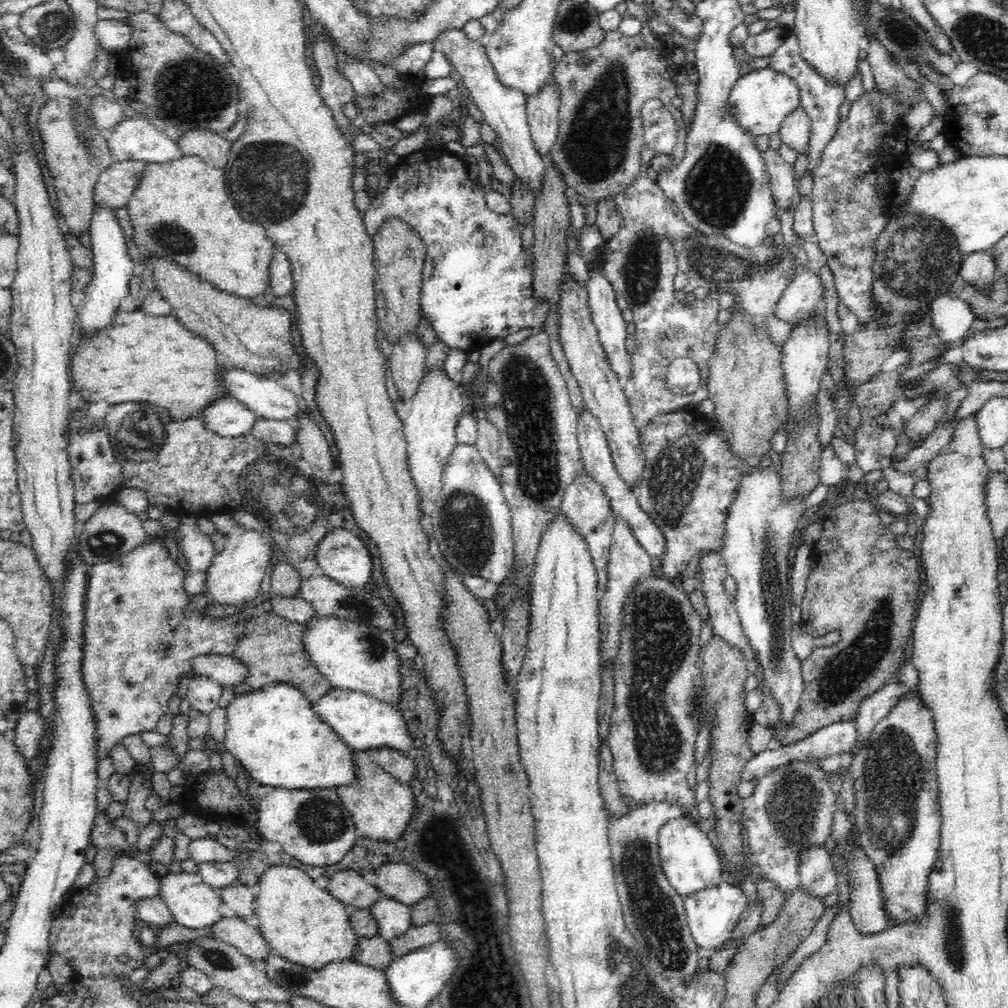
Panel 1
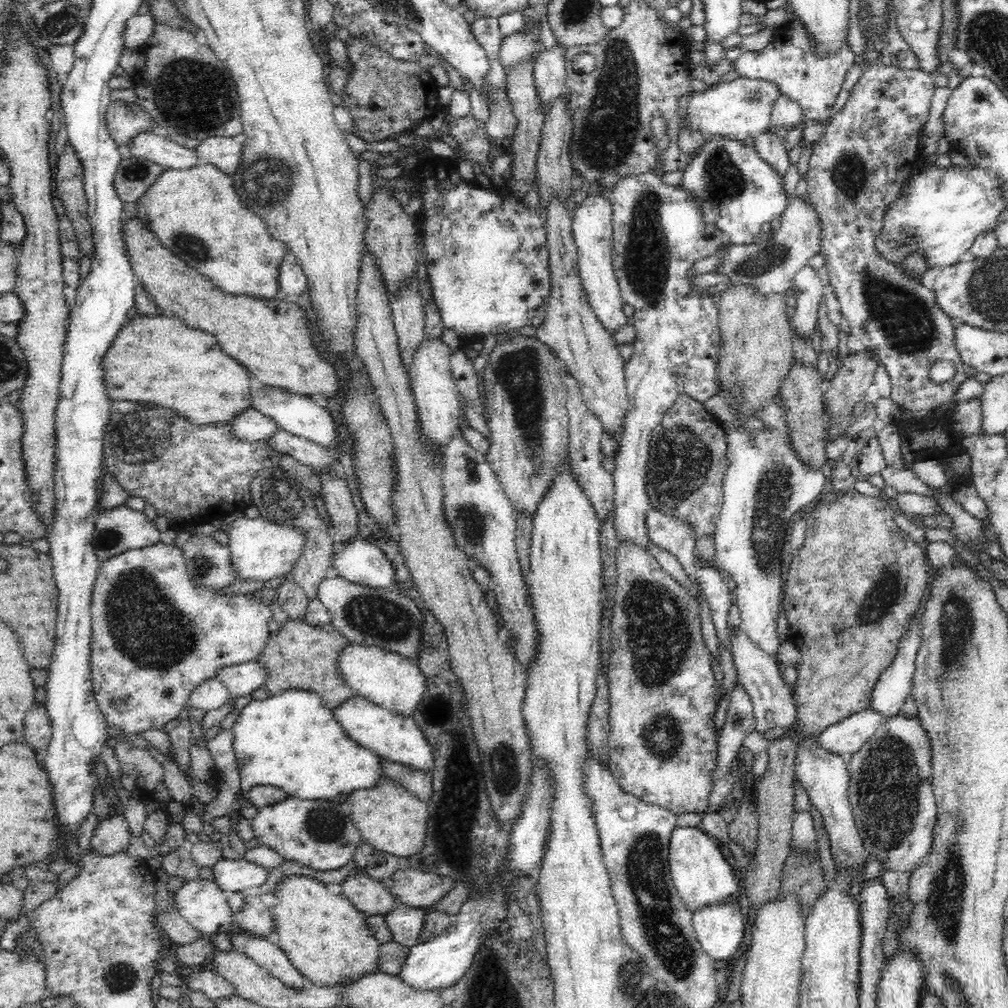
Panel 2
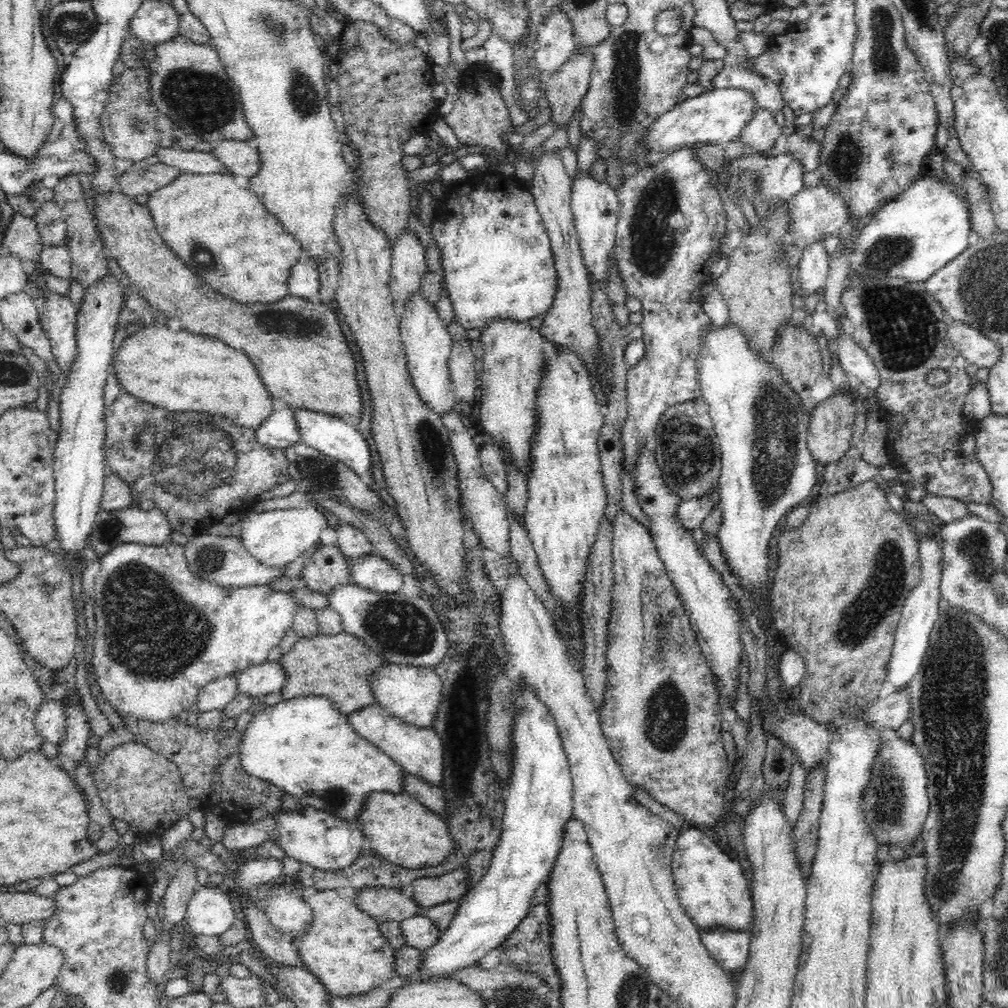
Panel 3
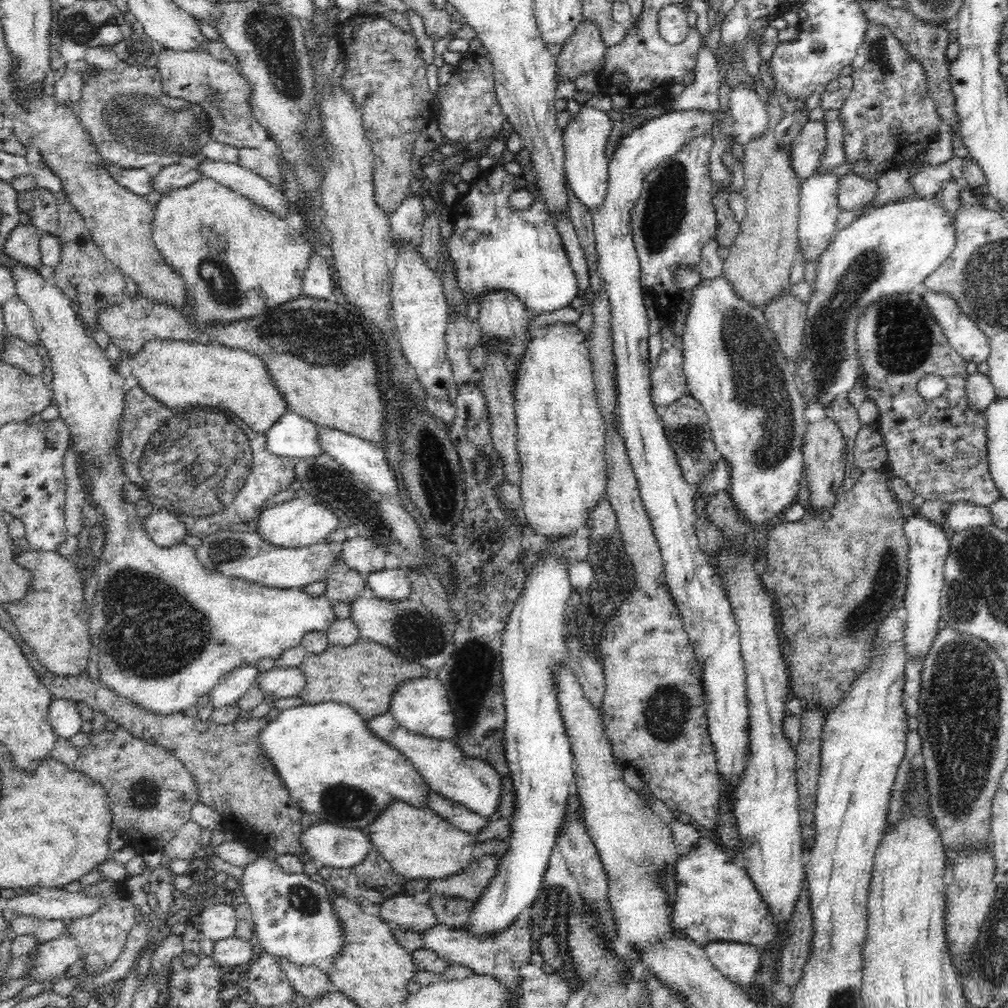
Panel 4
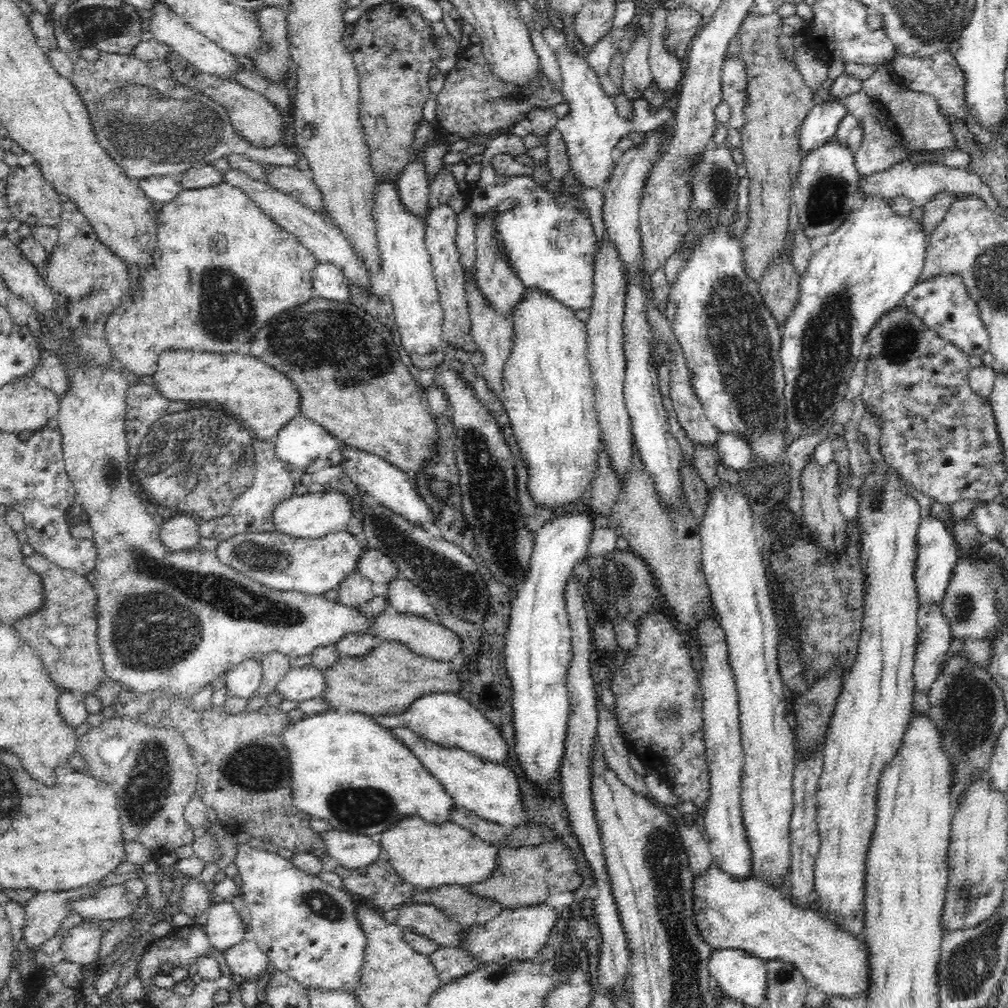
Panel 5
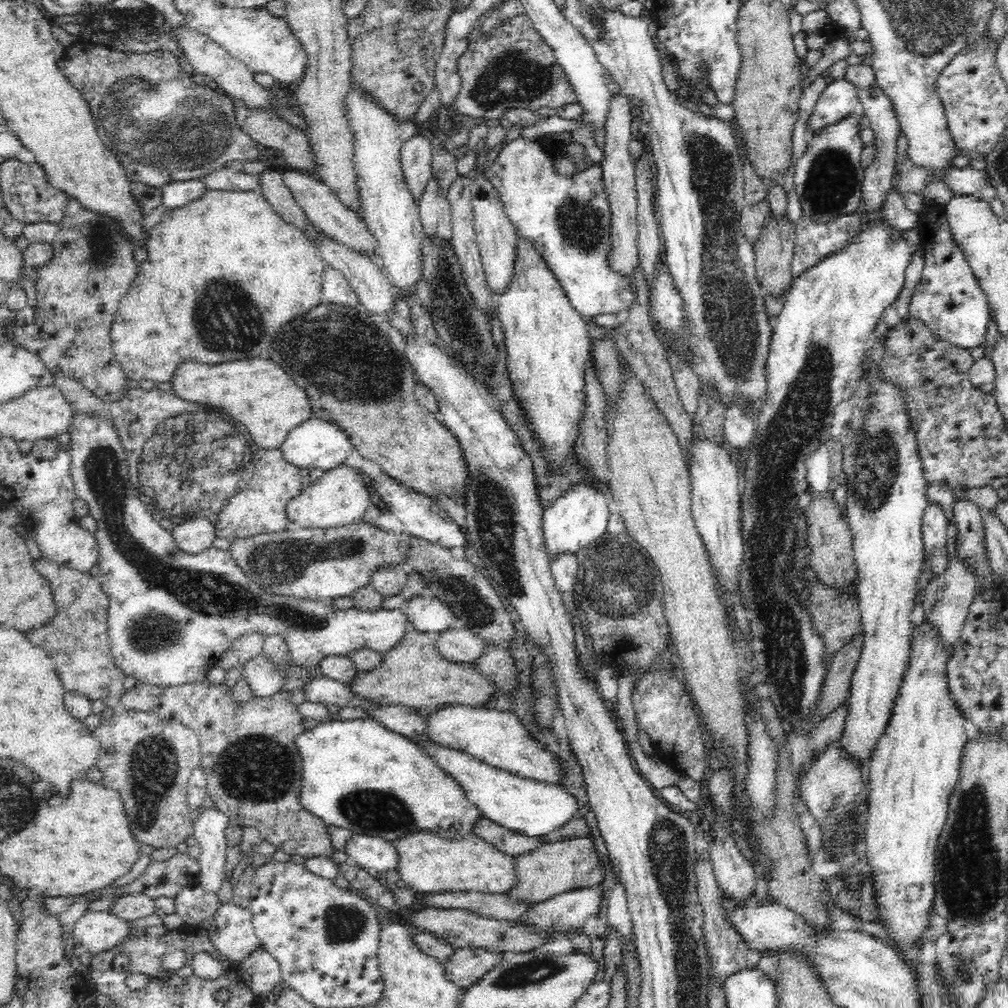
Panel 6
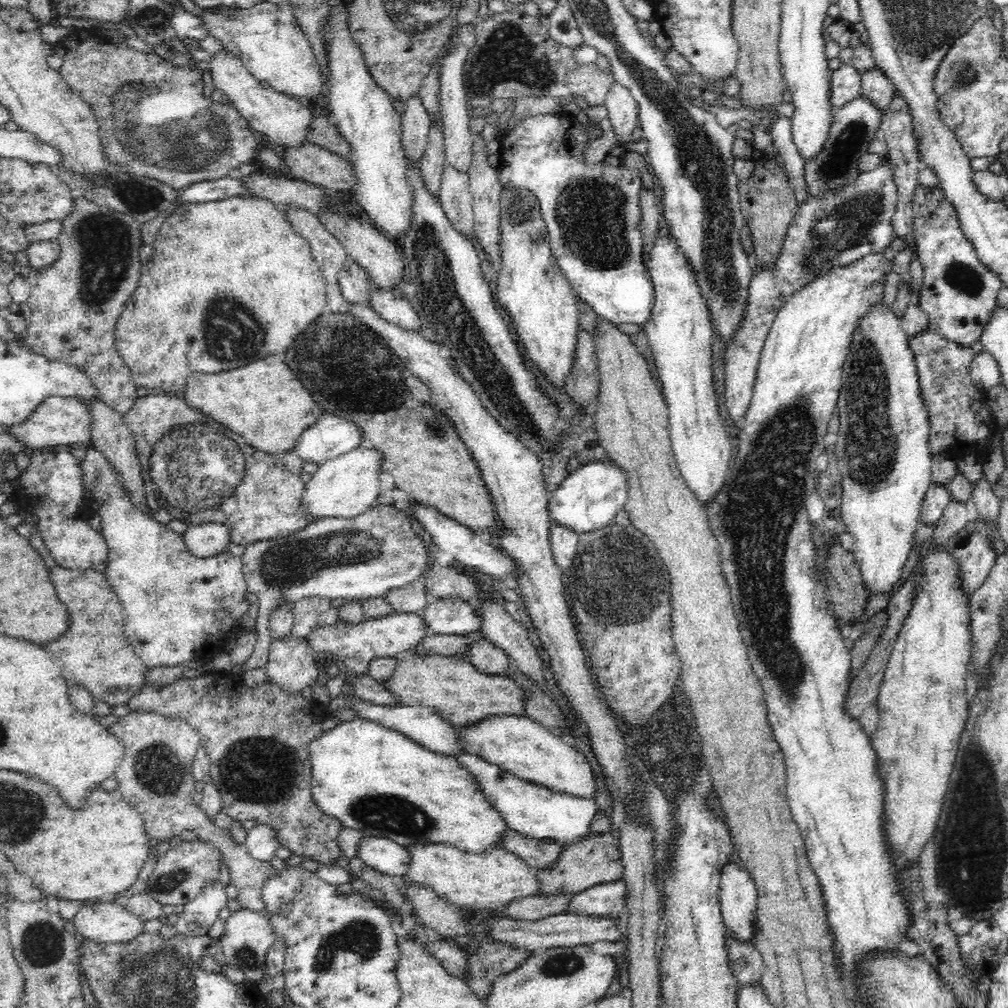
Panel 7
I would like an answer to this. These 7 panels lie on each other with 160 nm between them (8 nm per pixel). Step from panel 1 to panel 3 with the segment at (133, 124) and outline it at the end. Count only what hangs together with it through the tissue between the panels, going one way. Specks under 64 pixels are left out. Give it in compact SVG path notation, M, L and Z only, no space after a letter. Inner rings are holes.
M178 147L157 148L155 155L160 163L168 164L181 170L182 173L226 173L233 175L219 160L210 153L201 153L192 150L184 150Z

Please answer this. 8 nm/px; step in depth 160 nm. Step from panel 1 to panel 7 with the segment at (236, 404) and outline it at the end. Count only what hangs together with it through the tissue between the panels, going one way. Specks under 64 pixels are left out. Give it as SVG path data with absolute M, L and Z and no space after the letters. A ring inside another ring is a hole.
M324 413L302 432L293 454L318 465L365 445L362 431L347 418Z

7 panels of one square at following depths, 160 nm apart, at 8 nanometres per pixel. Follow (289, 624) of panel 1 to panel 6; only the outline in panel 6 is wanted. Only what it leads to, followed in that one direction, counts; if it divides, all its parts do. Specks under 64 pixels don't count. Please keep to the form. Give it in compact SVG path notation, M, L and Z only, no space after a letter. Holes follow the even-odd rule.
M410 631L401 638L401 642L394 648L383 653L380 664L371 671L358 671L355 679L347 686L361 698L372 700L375 704L402 705L416 708L421 716L428 716L442 706L460 704L466 707L484 707L486 703L499 701L494 694L498 686L493 684L488 677L478 672L478 669L466 663L454 663L446 660L436 647L436 640L439 633Z

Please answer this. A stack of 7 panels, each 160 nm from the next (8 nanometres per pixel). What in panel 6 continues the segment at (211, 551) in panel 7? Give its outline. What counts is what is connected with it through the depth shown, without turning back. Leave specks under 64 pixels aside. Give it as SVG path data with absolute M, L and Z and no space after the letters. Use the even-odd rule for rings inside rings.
M205 515L187 518L182 524L173 526L171 530L174 543L186 554L198 554L212 547L217 538L213 521Z

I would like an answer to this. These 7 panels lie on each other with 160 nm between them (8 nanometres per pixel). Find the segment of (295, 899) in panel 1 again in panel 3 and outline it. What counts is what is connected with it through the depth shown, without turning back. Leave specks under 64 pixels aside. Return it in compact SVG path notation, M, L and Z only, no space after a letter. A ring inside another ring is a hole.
M312 890L307 898L313 908L313 924L309 931L298 939L295 948L307 968L326 987L332 997L348 995L366 995L383 980L396 975L396 950L380 932L378 920L359 909L350 899L342 899L337 890Z

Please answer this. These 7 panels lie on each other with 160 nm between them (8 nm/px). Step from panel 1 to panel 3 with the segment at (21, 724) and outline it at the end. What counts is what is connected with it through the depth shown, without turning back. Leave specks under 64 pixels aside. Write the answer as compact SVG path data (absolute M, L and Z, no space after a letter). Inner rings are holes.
M52 699L45 700L34 715L34 724L44 741L59 743L64 740L66 734L63 703Z

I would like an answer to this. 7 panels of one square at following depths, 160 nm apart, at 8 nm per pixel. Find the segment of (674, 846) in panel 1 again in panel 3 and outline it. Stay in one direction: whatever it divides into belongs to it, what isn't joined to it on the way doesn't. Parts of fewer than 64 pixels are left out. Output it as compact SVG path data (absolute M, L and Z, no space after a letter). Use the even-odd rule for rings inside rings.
M692 826L678 835L673 854L673 882L682 910L700 930L726 927L731 931L748 931L753 924L753 900L744 870L736 859L718 847L708 831Z

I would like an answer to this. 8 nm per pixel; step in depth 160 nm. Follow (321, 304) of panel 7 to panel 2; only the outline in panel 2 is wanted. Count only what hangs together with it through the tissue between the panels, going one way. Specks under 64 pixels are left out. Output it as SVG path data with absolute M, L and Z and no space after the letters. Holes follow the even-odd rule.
M202 163L189 169L164 169L154 184L136 201L136 216L158 237L164 248L170 249L175 256L206 276L220 291L233 296L250 296L256 299L276 299L280 291L278 268L288 252L280 240L266 234L265 220L258 218L241 200L240 193L234 188L231 175L218 170L214 165Z

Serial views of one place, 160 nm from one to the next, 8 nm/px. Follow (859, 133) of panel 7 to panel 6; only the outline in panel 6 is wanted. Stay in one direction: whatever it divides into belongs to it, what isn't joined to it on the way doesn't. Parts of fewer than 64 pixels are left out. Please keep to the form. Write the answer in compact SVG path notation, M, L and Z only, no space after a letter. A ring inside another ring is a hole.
M851 115L836 124L826 126L818 135L808 139L806 151L794 166L795 190L803 214L814 222L832 222L842 214L859 209L861 184L865 169L861 165L864 143L859 132L864 116Z

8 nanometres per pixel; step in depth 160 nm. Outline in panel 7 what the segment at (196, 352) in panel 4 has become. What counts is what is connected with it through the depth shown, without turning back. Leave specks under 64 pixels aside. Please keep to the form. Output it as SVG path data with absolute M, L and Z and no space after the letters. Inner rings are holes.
M268 356L246 368L206 376L189 374L183 400L214 418L236 435L241 434L256 450L278 456L293 450L302 432L324 414L292 370L276 356Z

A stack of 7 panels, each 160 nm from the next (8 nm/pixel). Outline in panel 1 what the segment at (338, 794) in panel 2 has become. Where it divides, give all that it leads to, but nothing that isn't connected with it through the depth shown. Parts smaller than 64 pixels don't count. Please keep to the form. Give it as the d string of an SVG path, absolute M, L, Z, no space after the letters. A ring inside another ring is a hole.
M272 683L258 690L253 689L250 693L236 695L225 709L227 716L225 749L238 760L249 780L274 788L313 791L324 788L335 790L352 784L358 778L354 750L350 749L346 742L342 742L329 724L321 720L313 709L313 703L306 700L302 691L292 685Z

